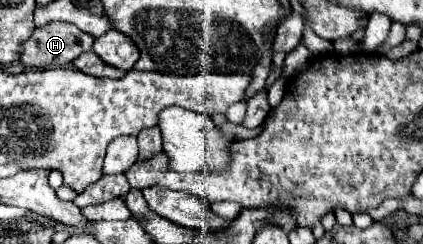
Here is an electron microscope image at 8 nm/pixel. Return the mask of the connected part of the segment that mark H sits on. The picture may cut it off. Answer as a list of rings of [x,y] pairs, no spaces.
[[[48,23],[36,27],[30,39],[22,43],[20,63],[36,69],[58,69],[70,65],[78,55],[92,51],[94,37],[72,23]]]

